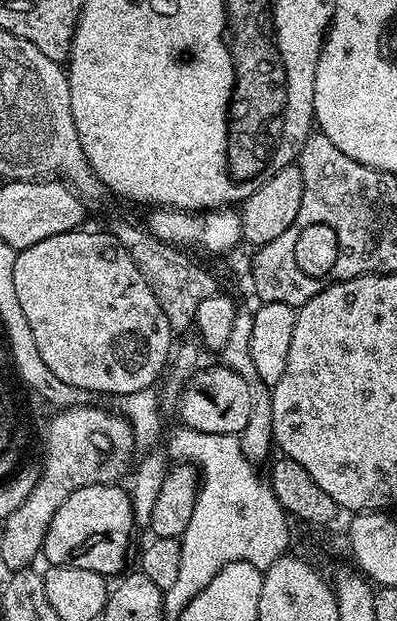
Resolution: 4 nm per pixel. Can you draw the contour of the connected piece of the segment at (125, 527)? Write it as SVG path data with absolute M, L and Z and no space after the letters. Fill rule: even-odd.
M122 484L90 485L81 487L57 507L57 515L53 515L53 523L49 523L49 531L45 535L42 556L47 557L46 564L64 565L65 567L81 567L85 571L97 571L104 575L120 574L127 559L127 551L131 547L131 532L136 532L132 515L131 495Z

